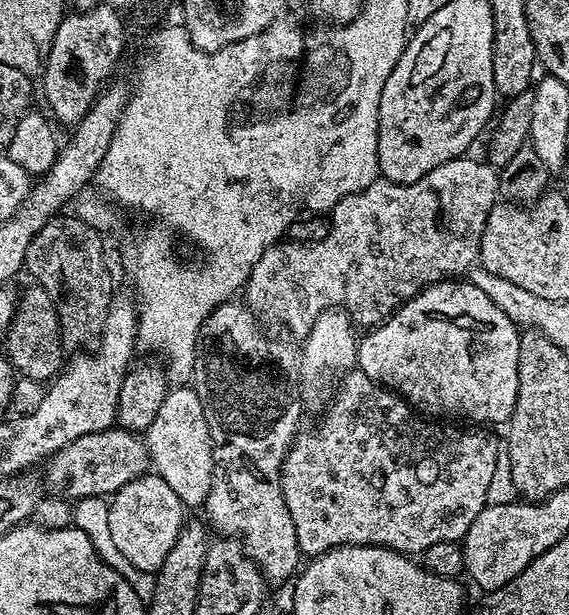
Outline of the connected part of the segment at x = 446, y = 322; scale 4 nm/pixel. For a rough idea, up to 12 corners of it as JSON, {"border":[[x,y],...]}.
{"border":[[446,279],[357,342],[356,368],[437,417],[508,422],[520,338]]}

